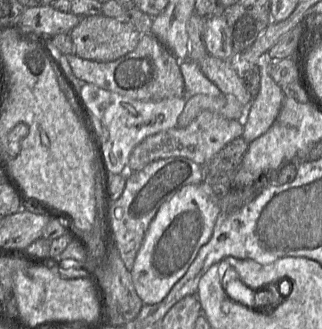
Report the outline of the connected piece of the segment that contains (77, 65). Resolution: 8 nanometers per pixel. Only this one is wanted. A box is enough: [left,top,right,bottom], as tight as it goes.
[67,33,185,101]

